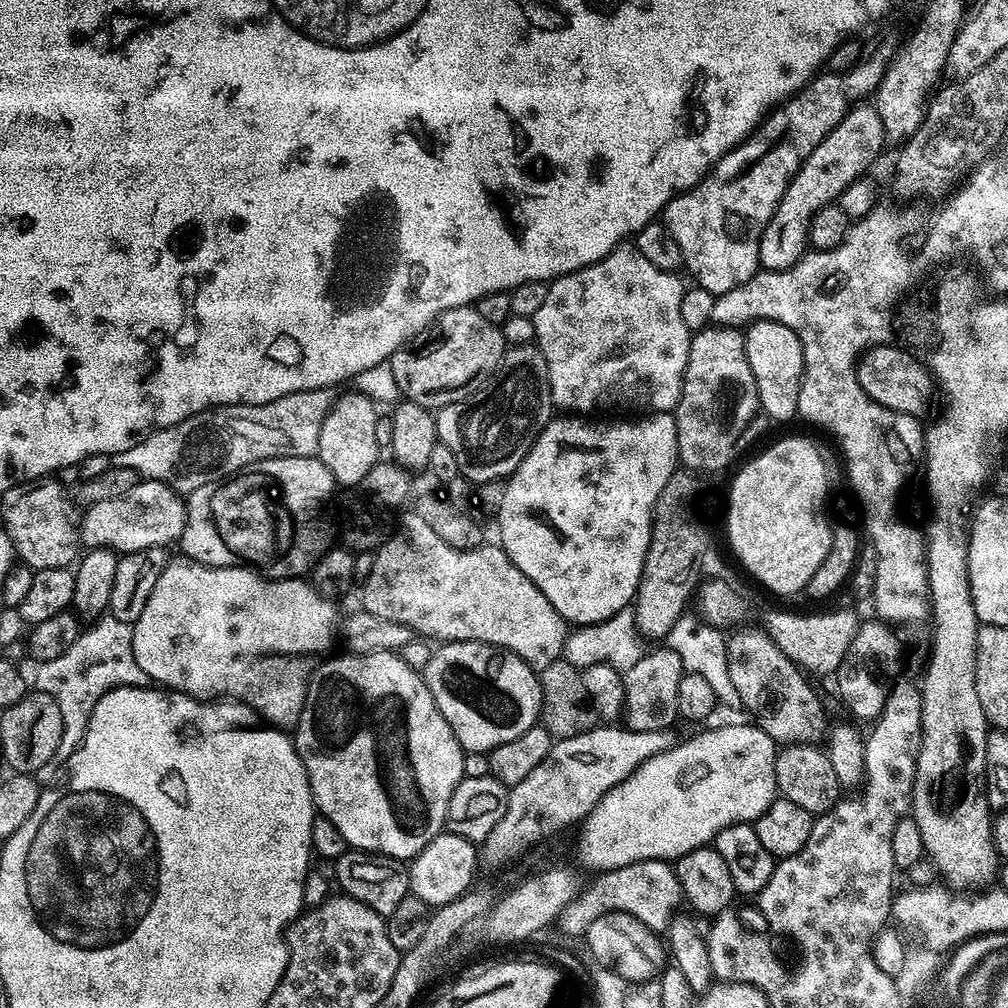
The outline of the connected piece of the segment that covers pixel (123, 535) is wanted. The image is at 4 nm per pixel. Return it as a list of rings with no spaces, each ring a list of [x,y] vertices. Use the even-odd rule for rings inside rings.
[[[141,479],[122,498],[87,505],[80,517],[80,542],[85,549],[111,548],[117,554],[163,548],[179,541],[184,533],[185,501],[181,493],[157,480]]]

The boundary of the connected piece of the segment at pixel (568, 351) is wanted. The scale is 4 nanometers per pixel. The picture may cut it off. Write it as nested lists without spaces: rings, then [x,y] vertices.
[[[618,246],[597,264],[565,276],[557,276],[548,284],[546,302],[542,302],[538,314],[534,314],[531,318],[536,331],[534,343],[539,348],[542,358],[546,358],[552,403],[557,409],[564,408],[560,410],[567,410],[572,414],[592,414],[588,412],[594,411],[595,408],[644,408],[640,410],[652,412],[672,412],[675,409],[676,403],[680,400],[684,371],[690,354],[690,342],[693,338],[693,333],[689,332],[686,322],[682,322],[682,294],[686,284],[685,281],[680,281],[680,278],[677,273],[658,270],[658,266],[646,262],[646,258],[635,246]]]

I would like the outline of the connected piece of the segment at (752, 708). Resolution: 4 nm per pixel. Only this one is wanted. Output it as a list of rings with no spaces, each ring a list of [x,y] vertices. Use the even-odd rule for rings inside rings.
[[[747,628],[736,630],[733,636],[727,637],[730,682],[734,682],[734,690],[738,690],[743,711],[748,711],[756,727],[777,745],[819,745],[825,739],[830,724],[824,721],[824,708],[815,690],[808,685],[809,677],[797,668],[794,661],[786,658],[778,646],[774,646],[764,631],[756,629],[755,632]]]

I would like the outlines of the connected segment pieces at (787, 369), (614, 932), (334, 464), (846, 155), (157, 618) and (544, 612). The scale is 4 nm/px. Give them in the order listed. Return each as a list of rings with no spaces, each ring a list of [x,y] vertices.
[[[757,320],[747,325],[743,337],[746,362],[750,362],[750,370],[754,370],[754,382],[758,386],[761,413],[769,421],[795,421],[798,416],[800,383],[804,377],[804,351],[798,334],[794,334],[790,326],[782,326],[782,322]]]
[[[602,914],[602,918],[590,922],[586,933],[587,940],[588,952],[596,959],[595,963],[599,967],[609,968],[614,974],[633,980],[635,984],[655,981],[666,967],[665,941],[630,914]]]
[[[351,390],[337,399],[322,422],[322,434],[318,434],[316,456],[330,470],[337,485],[352,484],[359,486],[370,474],[370,470],[381,459],[382,450],[375,436],[378,430],[378,406],[359,390]]]
[[[849,107],[842,122],[838,122],[838,126],[834,126],[834,130],[830,130],[830,134],[826,134],[818,146],[814,146],[810,158],[800,164],[786,194],[778,202],[760,239],[761,269],[784,272],[800,261],[810,244],[809,228],[812,219],[823,207],[839,201],[843,191],[869,171],[867,168],[879,158],[884,144],[886,137],[882,118],[878,118],[875,107]]]
[[[170,562],[165,566],[162,570],[162,578],[158,578],[158,583],[154,586],[154,591],[150,593],[150,599],[146,602],[146,607],[142,609],[142,618],[138,618],[132,625],[132,645],[134,646],[134,658],[138,658],[138,666],[142,666],[142,670],[146,670],[149,681],[155,682],[165,689],[184,692],[187,696],[193,696],[196,700],[205,702],[216,702],[221,698],[227,698],[232,702],[247,704],[269,725],[281,730],[295,729],[304,709],[310,673],[314,668],[313,661],[296,660],[296,656],[316,656],[331,646],[332,631],[335,628],[337,631],[338,628],[338,616],[336,620],[336,612],[332,609],[335,608],[333,601],[324,599],[304,578],[269,578],[248,566],[211,568],[209,564],[183,563]]]
[[[408,514],[400,520],[400,529],[392,537],[385,539],[375,549],[374,566],[370,574],[362,581],[364,588],[363,611],[378,614],[390,622],[398,622],[424,638],[436,642],[453,640],[477,640],[483,644],[492,644],[495,648],[505,648],[507,652],[518,654],[529,666],[541,670],[550,666],[564,655],[564,640],[570,628],[550,606],[546,594],[514,566],[514,562],[499,546],[481,546],[474,550],[459,552],[454,546],[446,546],[422,518]]]

